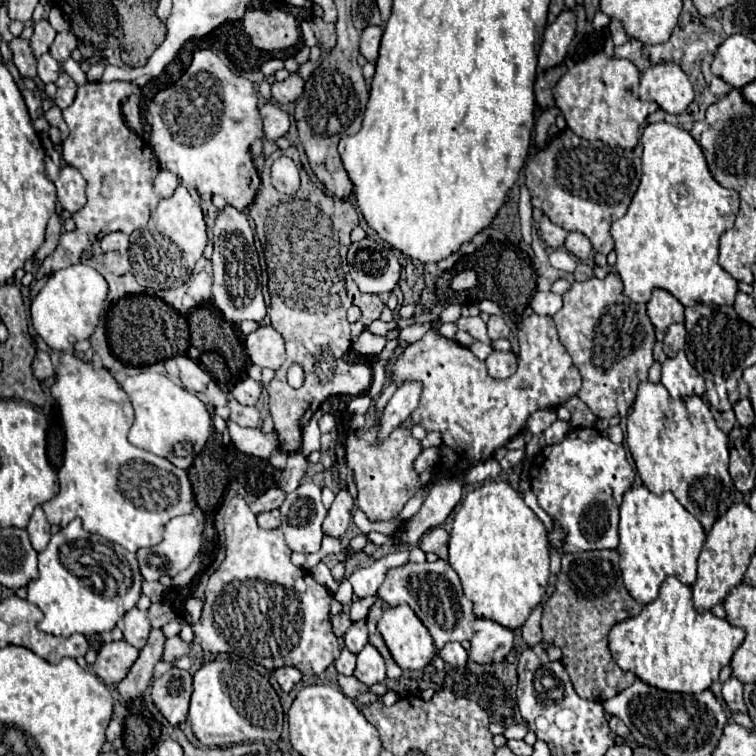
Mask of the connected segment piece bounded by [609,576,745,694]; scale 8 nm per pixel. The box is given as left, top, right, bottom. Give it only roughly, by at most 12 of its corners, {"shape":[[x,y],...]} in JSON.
{"shape":[[669,576],[609,632],[621,670],[695,694],[745,632]]}

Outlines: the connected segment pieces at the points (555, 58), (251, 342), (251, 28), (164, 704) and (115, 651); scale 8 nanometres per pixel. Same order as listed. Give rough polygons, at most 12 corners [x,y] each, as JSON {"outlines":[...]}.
{"outlines":[[[563,10],[545,28],[539,68],[561,64],[573,36],[575,12]],[[271,324],[245,338],[251,362],[277,370],[285,360],[283,336]],[[247,10],[243,28],[267,52],[295,46],[295,18],[283,10]],[[171,668],[151,684],[173,726],[187,720],[191,674]],[[125,640],[103,644],[93,670],[105,684],[127,676],[139,650]]]}

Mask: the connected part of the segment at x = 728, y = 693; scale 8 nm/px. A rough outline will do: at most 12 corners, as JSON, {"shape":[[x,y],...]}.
{"shape":[[735,678],[723,684],[723,700],[731,712],[747,714],[743,684]]}

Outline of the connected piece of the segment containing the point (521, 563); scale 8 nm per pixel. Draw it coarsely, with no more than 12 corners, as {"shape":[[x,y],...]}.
{"shape":[[467,492],[449,564],[477,618],[517,630],[549,584],[547,530],[521,494]]}

